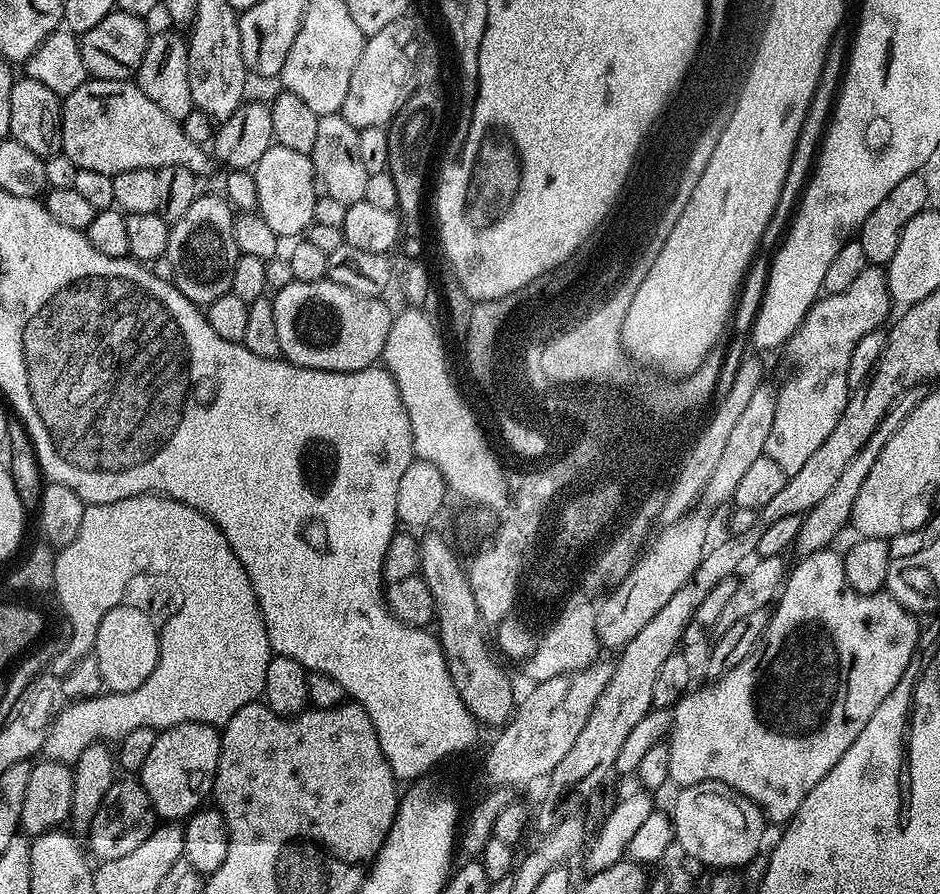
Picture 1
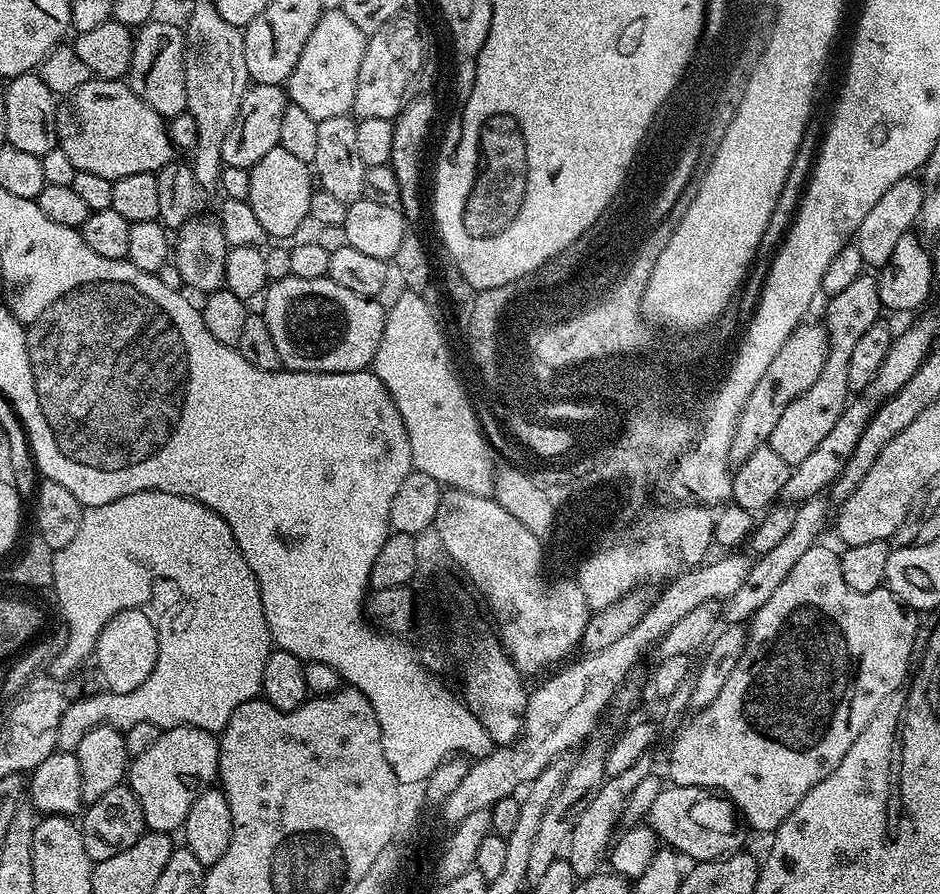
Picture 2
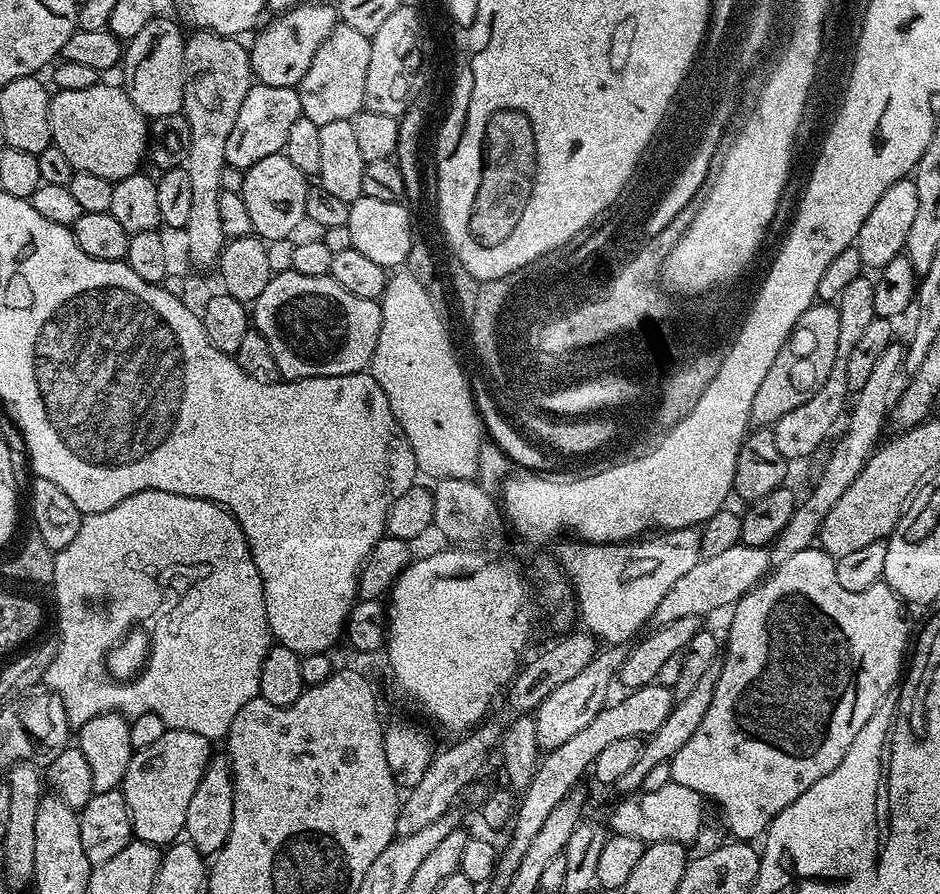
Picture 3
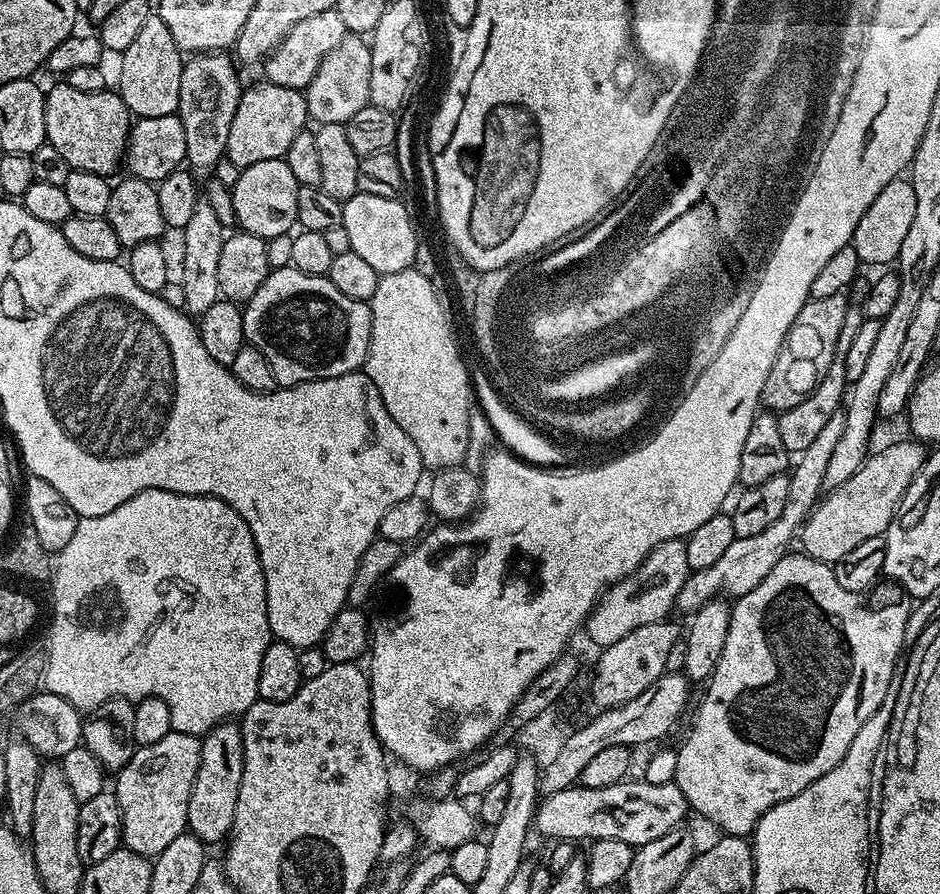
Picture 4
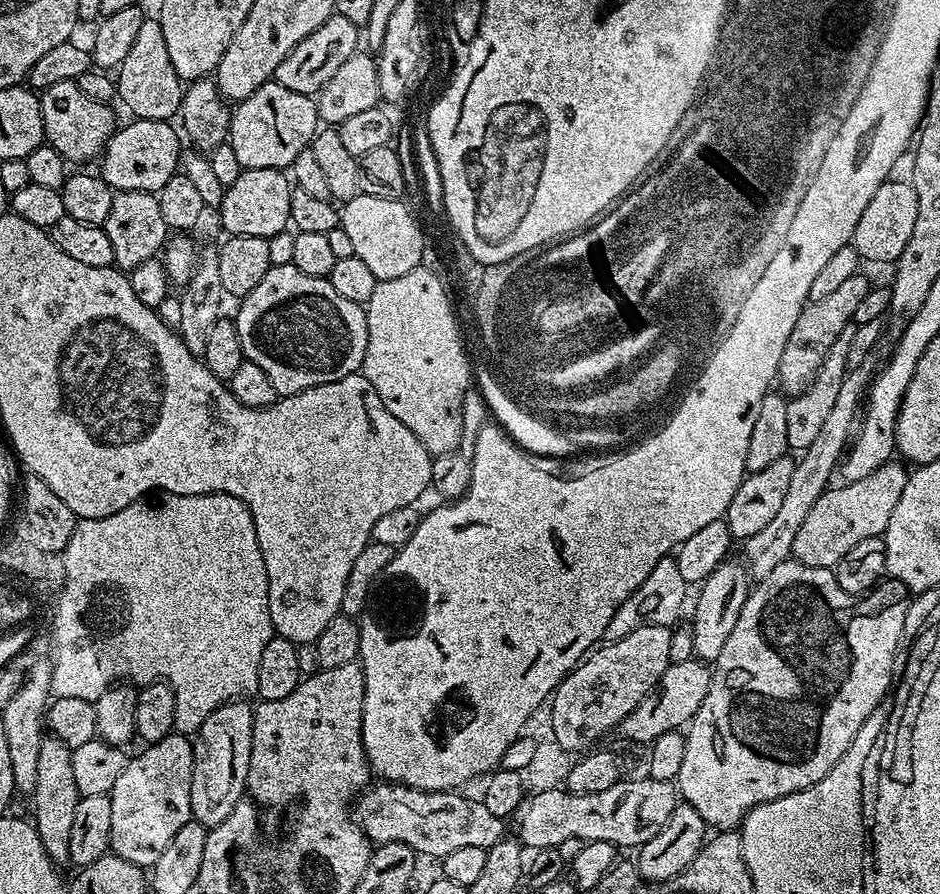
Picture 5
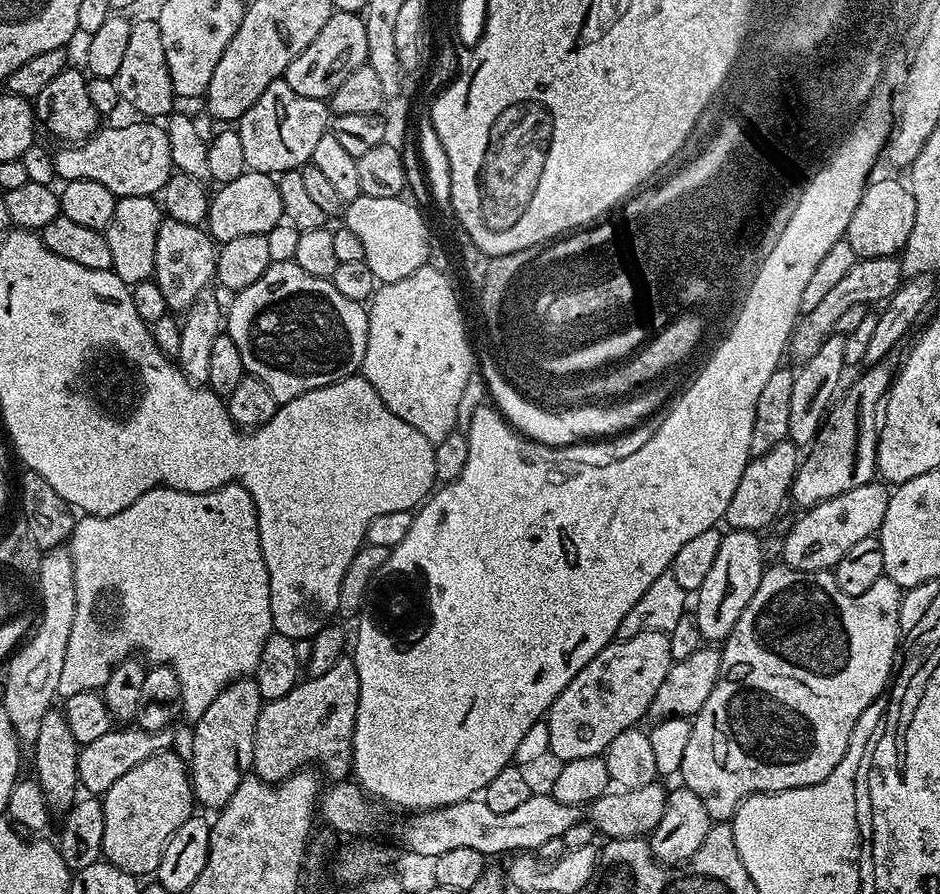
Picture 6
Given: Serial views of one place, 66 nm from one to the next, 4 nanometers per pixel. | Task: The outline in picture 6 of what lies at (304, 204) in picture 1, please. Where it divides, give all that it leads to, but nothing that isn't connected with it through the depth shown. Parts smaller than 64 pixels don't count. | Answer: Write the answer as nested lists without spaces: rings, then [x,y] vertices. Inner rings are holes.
[[[245,170],[234,182],[219,185],[211,193],[208,202],[206,231],[212,240],[225,244],[230,238],[242,238],[242,234],[267,234],[284,220],[282,194],[278,194],[277,177],[267,172]]]

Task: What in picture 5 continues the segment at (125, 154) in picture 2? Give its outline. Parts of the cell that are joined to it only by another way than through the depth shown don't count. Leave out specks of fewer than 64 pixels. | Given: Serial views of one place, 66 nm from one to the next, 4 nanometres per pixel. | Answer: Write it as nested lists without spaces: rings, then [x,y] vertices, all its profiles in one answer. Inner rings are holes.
[[[76,80],[54,82],[54,86],[43,89],[39,97],[46,143],[73,165],[84,166],[87,160],[95,161],[118,127],[116,116],[112,113],[113,105],[98,102],[90,98],[90,94],[82,94]]]

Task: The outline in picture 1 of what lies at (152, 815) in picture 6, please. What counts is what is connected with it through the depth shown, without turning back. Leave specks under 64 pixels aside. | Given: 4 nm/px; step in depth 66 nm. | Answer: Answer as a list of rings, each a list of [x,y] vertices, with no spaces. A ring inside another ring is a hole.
[[[186,722],[157,735],[146,762],[142,762],[138,779],[161,821],[183,821],[212,796],[219,757],[220,732],[213,725]]]

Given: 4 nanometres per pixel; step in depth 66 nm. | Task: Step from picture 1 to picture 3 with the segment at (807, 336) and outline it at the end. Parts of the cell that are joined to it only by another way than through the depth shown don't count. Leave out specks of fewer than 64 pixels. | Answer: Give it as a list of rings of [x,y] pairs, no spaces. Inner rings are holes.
[[[862,274],[842,290],[838,301],[840,317],[838,318],[838,354],[834,358],[834,366],[830,370],[830,378],[821,388],[817,388],[815,394],[798,410],[790,410],[790,414],[782,417],[772,428],[774,442],[778,442],[778,454],[782,454],[789,462],[800,460],[803,456],[808,456],[828,435],[832,432],[832,427],[836,424],[836,419],[843,417],[846,412],[846,401],[850,396],[850,389],[846,382],[846,358],[850,358],[850,350],[854,350],[854,345],[858,338],[862,338],[862,333],[870,322],[877,319],[874,310],[874,280],[871,275]]]

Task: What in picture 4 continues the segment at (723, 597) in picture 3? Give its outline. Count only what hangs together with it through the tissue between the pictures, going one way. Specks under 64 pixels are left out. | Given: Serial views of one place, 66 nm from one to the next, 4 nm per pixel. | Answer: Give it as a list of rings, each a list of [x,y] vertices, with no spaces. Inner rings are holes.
[[[843,411],[836,412],[830,418],[830,422],[826,422],[826,427],[814,437],[813,444],[806,446],[806,450],[795,457],[788,476],[790,498],[786,498],[786,507],[782,510],[782,514],[778,514],[775,522],[770,522],[770,526],[766,526],[762,534],[754,534],[750,538],[736,538],[734,542],[730,542],[730,547],[722,554],[722,558],[714,562],[714,566],[708,566],[706,570],[692,572],[689,575],[682,590],[678,590],[676,608],[679,611],[693,614],[709,600],[723,596],[739,598],[750,594],[750,590],[754,590],[754,586],[758,586],[758,582],[762,582],[762,578],[766,578],[766,574],[770,574],[770,570],[778,566],[781,558],[789,555],[793,547],[792,540],[794,544],[800,529],[804,527],[805,520],[825,491],[826,466],[834,455],[834,446],[837,445],[838,438],[842,438],[844,426],[846,426],[846,418]]]

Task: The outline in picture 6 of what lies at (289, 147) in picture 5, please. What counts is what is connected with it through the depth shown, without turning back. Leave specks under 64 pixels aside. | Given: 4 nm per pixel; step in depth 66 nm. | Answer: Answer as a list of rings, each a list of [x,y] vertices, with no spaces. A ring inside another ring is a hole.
[[[282,78],[270,82],[270,86],[262,90],[262,98],[258,98],[258,102],[254,102],[238,121],[247,171],[279,174],[303,168],[311,161],[318,138],[322,138],[329,128],[330,108],[325,101],[294,94]]]

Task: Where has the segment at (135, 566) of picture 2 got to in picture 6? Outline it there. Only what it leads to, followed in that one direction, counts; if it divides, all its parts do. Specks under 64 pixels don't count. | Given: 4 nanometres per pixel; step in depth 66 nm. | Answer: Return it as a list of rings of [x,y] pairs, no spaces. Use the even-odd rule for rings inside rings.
[[[233,482],[209,492],[183,492],[161,486],[151,488],[146,494],[130,502],[126,510],[118,510],[118,514],[81,515],[70,537],[70,555],[74,566],[76,605],[74,622],[70,626],[70,642],[66,642],[66,662],[62,662],[62,678],[58,678],[58,693],[61,697],[67,698],[99,689],[102,681],[110,678],[118,662],[129,659],[133,654],[139,654],[149,665],[167,666],[174,670],[174,674],[178,674],[178,682],[182,686],[183,719],[195,722],[202,718],[202,714],[206,714],[210,702],[214,702],[214,698],[218,698],[218,694],[222,694],[226,686],[230,686],[236,680],[251,677],[255,673],[258,658],[262,658],[262,646],[266,646],[274,629],[270,614],[270,578],[266,562],[262,558],[258,514],[250,494],[241,484]]]

